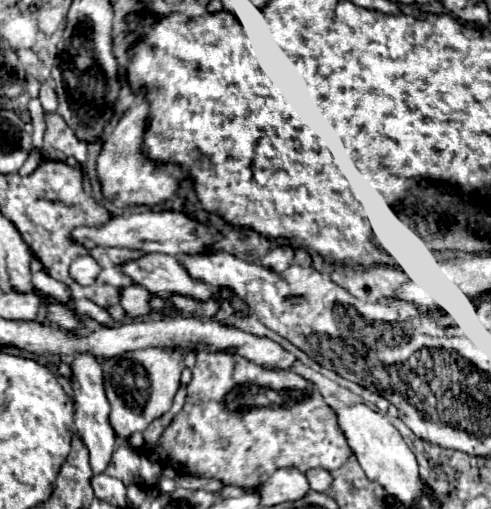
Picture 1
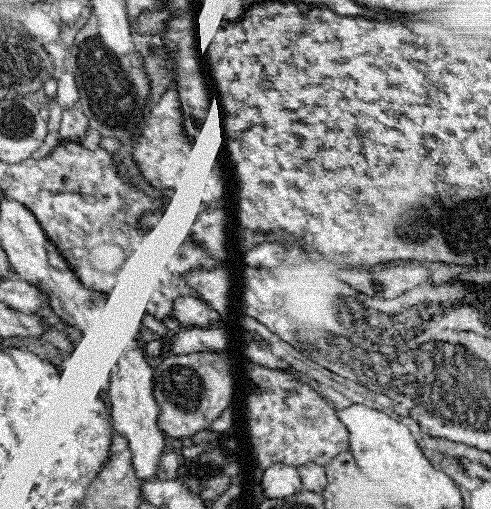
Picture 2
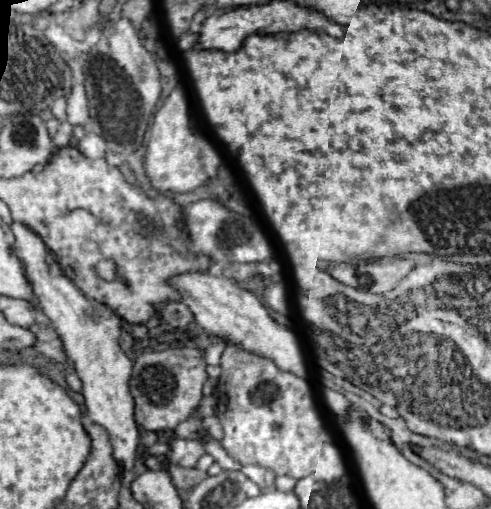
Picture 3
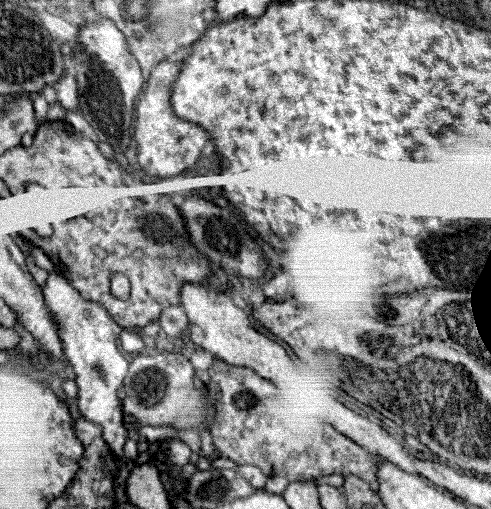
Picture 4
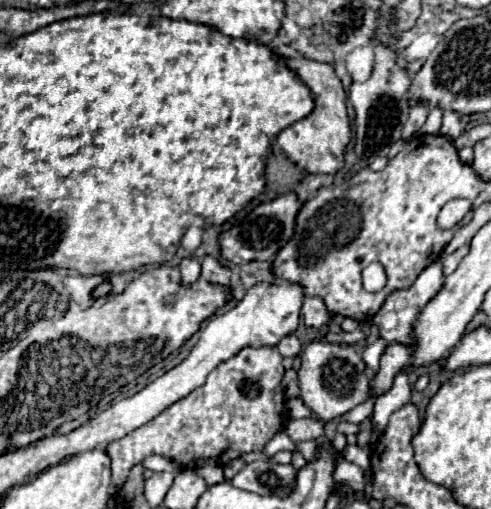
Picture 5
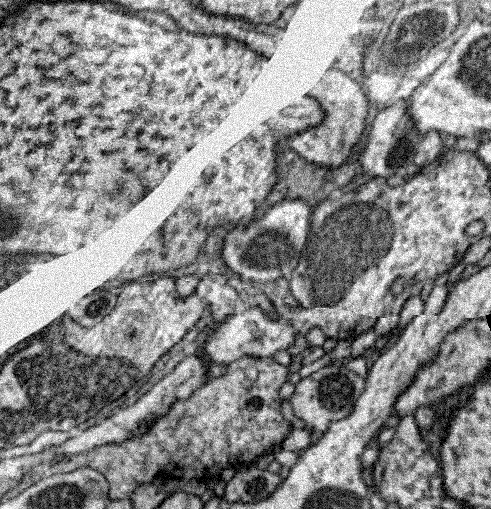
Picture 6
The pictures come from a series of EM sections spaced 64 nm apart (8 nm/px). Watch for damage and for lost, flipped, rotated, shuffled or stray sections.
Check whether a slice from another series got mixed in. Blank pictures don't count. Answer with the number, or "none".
none

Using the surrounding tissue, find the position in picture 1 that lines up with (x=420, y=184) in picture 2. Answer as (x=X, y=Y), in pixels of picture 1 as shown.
(x=426, y=170)

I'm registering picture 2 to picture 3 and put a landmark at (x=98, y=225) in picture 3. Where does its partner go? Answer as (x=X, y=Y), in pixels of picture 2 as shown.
(x=98, y=213)

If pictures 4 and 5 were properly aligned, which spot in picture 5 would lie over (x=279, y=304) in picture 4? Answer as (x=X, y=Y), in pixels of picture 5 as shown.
(x=213, y=282)

